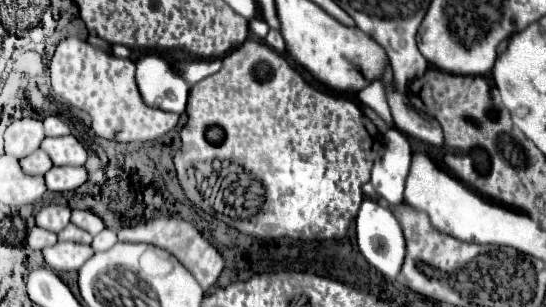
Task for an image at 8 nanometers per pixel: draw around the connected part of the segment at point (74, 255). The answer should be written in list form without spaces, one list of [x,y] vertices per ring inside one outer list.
[[[58,240],[54,246],[48,246],[46,250],[42,250],[46,266],[52,268],[54,272],[74,272],[94,254],[92,242],[80,244],[80,242],[65,241]]]

